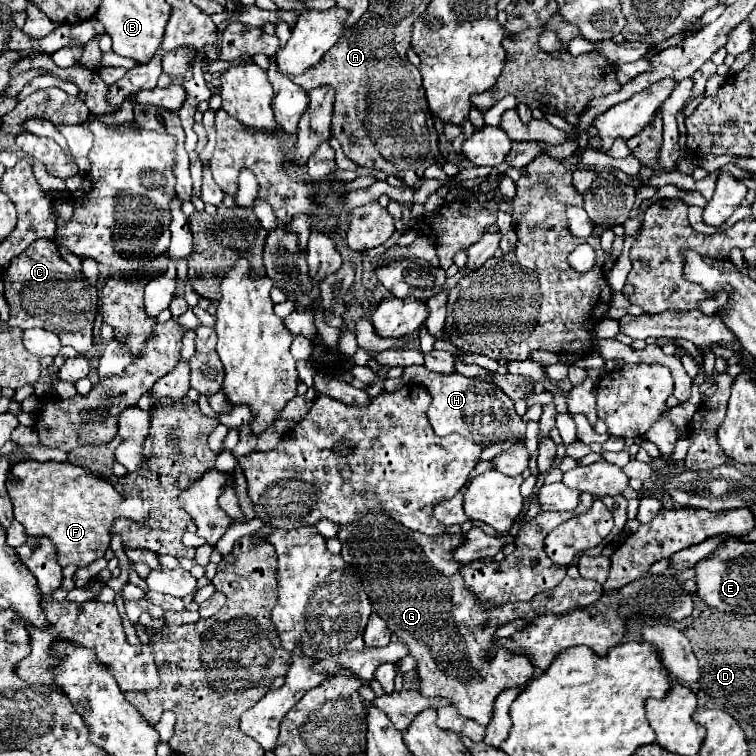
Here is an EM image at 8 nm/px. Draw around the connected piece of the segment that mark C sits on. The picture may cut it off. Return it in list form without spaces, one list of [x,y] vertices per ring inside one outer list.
[[[37,240],[29,250],[15,256],[3,272],[5,300],[11,308],[9,326],[45,328],[55,332],[63,346],[71,346],[85,354],[93,348],[93,322],[97,314],[97,288],[77,270],[73,270],[59,254],[53,240]]]

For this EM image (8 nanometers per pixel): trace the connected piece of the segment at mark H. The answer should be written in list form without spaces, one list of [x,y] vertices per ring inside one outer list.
[[[409,366],[403,372],[403,380],[405,382],[415,382],[415,384],[427,384],[429,394],[433,396],[433,404],[427,412],[429,422],[433,426],[433,430],[439,436],[447,436],[447,434],[461,434],[477,444],[493,446],[493,444],[501,444],[501,442],[517,442],[525,438],[525,424],[521,420],[521,416],[515,412],[513,408],[513,400],[501,392],[499,388],[479,382],[475,378],[467,378],[461,374],[435,374],[429,372],[425,366]]]

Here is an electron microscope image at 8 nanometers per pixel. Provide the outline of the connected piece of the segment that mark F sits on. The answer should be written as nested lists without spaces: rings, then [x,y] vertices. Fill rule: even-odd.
[[[27,458],[13,464],[11,476],[13,480],[7,482],[7,492],[13,500],[15,520],[23,524],[27,536],[45,536],[53,542],[59,566],[73,564],[85,568],[101,558],[109,548],[109,528],[115,518],[123,516],[133,522],[143,522],[147,518],[141,498],[123,498],[109,482],[75,464]]]

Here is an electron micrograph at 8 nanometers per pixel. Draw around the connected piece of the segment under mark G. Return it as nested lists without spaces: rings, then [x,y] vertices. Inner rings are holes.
[[[377,514],[339,528],[337,538],[343,544],[341,556],[347,564],[357,568],[363,580],[373,612],[387,622],[389,630],[393,630],[393,634],[409,646],[411,656],[417,658],[421,694],[425,698],[449,698],[463,718],[483,726],[491,722],[493,702],[503,690],[521,688],[535,676],[535,668],[529,660],[515,656],[505,648],[501,648],[493,660],[485,660],[495,630],[517,618],[531,622],[553,610],[563,614],[585,608],[603,594],[603,586],[595,580],[565,576],[559,586],[545,590],[527,602],[485,608],[465,588],[459,574],[461,566],[453,560],[453,548],[463,540],[461,534],[427,536],[395,524],[385,514]],[[483,622],[491,622],[491,626],[481,628]]]

